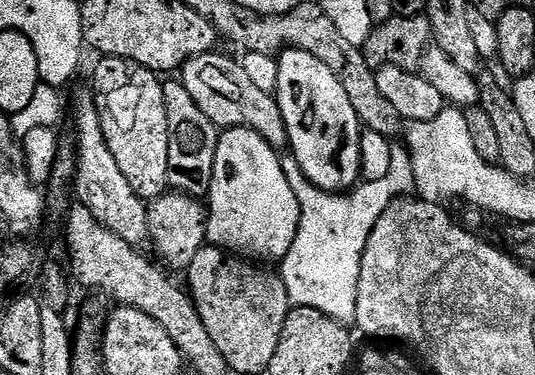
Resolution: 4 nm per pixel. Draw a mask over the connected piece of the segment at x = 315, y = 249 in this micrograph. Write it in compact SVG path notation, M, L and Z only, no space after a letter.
M392 145L390 172L386 176L378 180L361 181L347 192L319 190L314 184L310 184L298 160L290 152L281 157L280 163L300 205L300 223L294 236L294 244L290 244L290 252L286 252L278 266L278 273L286 284L288 301L292 306L318 308L318 312L326 312L326 316L345 324L355 323L358 308L358 272L362 268L362 252L366 248L366 240L370 240L370 232L374 232L378 216L382 216L382 212L386 212L386 208L390 208L390 204L396 199L411 195L416 188L412 157L408 154L407 145Z

